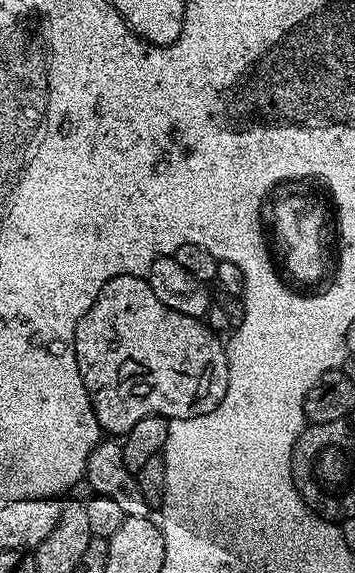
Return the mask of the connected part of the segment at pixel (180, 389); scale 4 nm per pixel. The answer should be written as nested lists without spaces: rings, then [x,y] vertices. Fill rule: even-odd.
[[[119,275],[110,281],[106,281],[106,285],[102,285],[102,293],[98,293],[98,297],[94,301],[94,305],[90,305],[86,317],[82,317],[82,321],[78,321],[76,360],[78,361],[80,376],[88,390],[92,408],[98,417],[101,432],[112,437],[122,437],[127,431],[134,429],[134,425],[138,425],[138,421],[142,421],[142,417],[162,415],[165,419],[171,421],[210,413],[219,405],[222,397],[226,397],[226,389],[228,388],[228,353],[221,336],[212,331],[204,319],[186,317],[186,313],[178,313],[174,309],[170,309],[170,305],[162,305],[162,301],[158,301],[158,297],[154,297],[154,289],[150,289],[147,278],[138,275]]]

